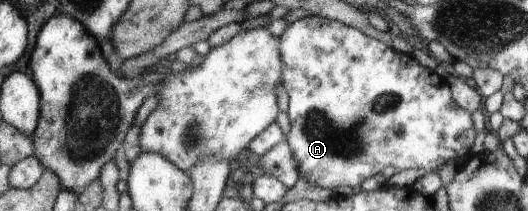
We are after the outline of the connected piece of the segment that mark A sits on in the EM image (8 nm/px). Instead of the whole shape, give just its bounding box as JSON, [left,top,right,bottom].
[280,16,477,190]

